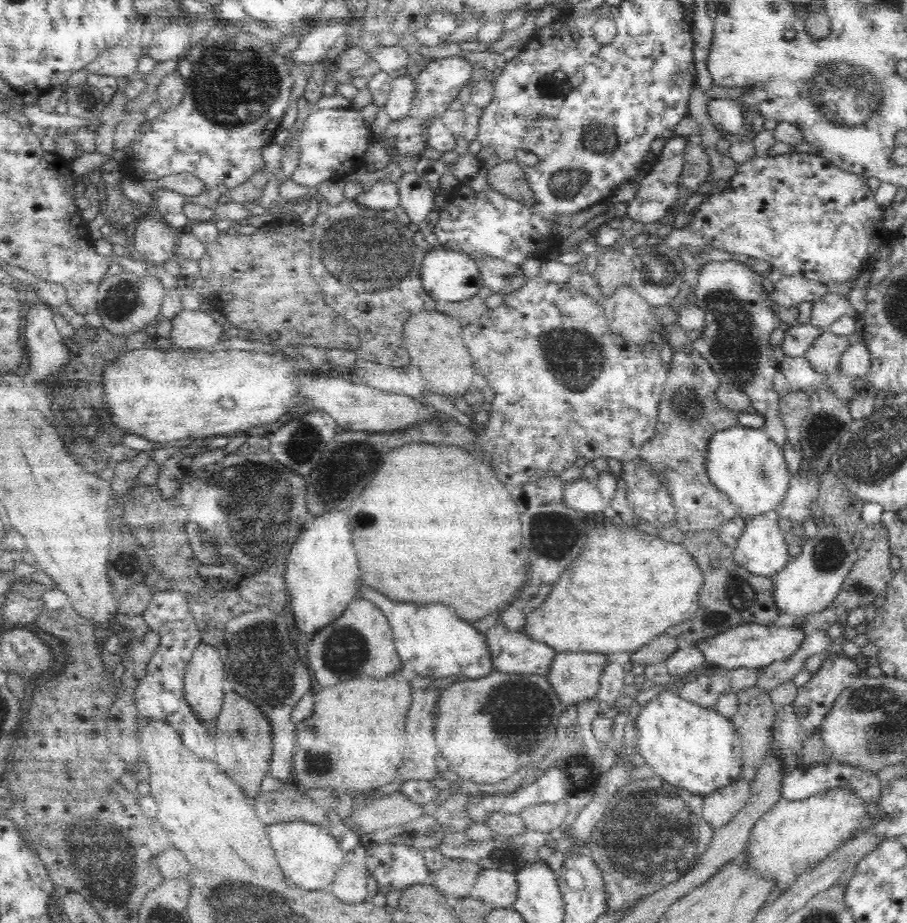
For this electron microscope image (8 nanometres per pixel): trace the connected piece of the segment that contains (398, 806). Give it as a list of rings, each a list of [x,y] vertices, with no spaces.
[[[401,792],[377,797],[366,806],[358,804],[353,807],[352,826],[364,833],[418,822],[423,817],[423,805],[412,802]]]

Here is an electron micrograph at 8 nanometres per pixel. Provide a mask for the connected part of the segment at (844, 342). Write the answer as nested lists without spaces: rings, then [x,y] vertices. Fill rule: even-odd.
[[[824,329],[823,334],[814,342],[805,354],[819,376],[838,371],[840,358],[850,346],[852,338],[846,335],[834,335]]]

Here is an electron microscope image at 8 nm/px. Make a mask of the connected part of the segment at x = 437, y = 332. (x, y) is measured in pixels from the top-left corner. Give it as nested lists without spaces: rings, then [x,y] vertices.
[[[423,310],[413,314],[402,328],[405,350],[408,351],[411,364],[419,367],[431,390],[447,398],[464,395],[469,387],[473,387],[472,378],[477,372],[470,351],[463,344],[461,327],[460,321],[441,310]]]

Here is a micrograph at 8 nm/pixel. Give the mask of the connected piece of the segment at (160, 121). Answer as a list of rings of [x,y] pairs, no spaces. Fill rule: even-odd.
[[[226,19],[210,28],[206,37],[178,56],[176,62],[177,71],[185,82],[182,100],[176,102],[174,110],[162,111],[155,119],[141,124],[139,131],[129,143],[130,156],[124,164],[120,164],[120,171],[123,176],[140,181],[160,180],[164,176],[182,172],[200,178],[205,184],[205,190],[198,196],[183,196],[169,189],[152,192],[157,210],[164,220],[168,221],[168,226],[181,231],[184,226],[190,224],[183,212],[186,204],[200,204],[213,210],[219,205],[220,198],[228,194],[231,188],[248,180],[255,172],[264,170],[262,148],[274,142],[275,134],[290,104],[294,80],[284,55],[272,47],[270,40],[262,40],[254,33],[240,29],[238,22]]]

